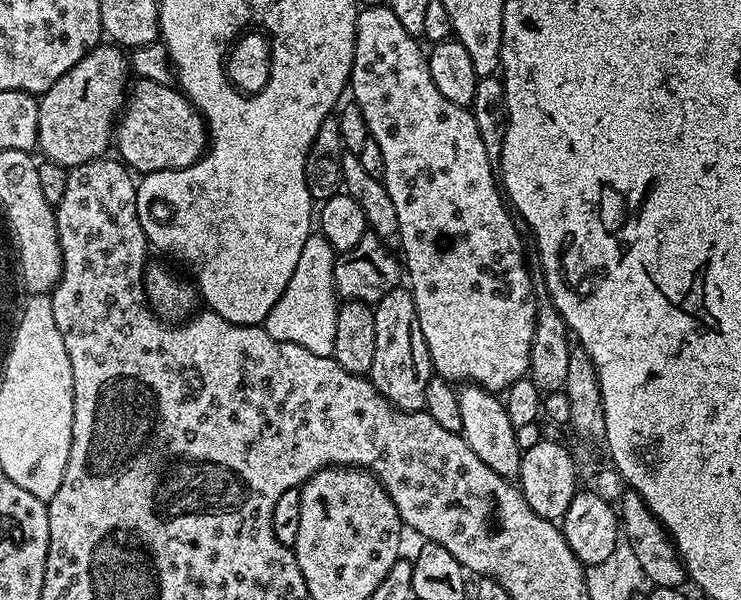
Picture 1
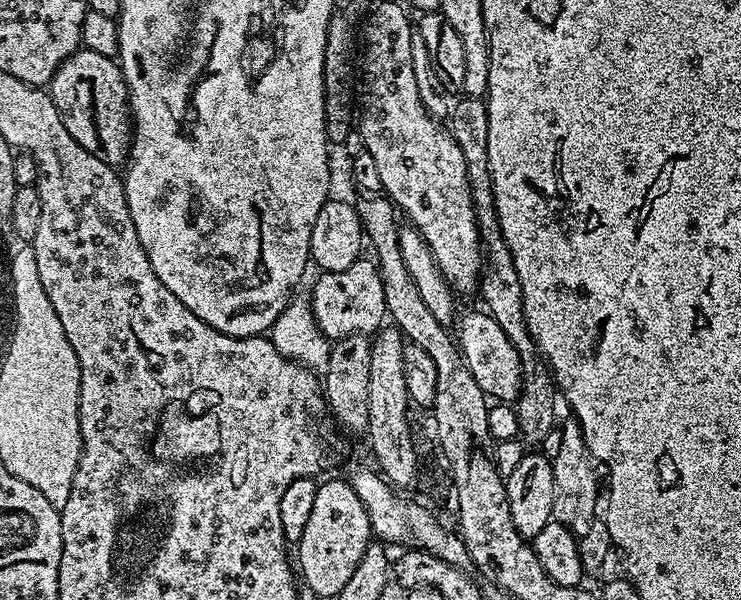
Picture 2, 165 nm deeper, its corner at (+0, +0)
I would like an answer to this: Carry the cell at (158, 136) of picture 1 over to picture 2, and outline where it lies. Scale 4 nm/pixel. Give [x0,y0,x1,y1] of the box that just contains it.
[50,47,134,166]

